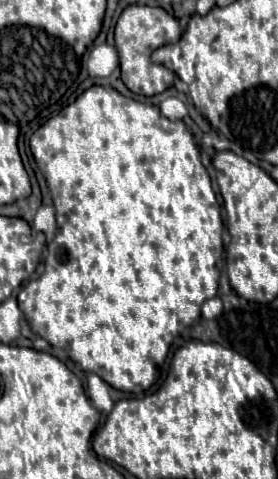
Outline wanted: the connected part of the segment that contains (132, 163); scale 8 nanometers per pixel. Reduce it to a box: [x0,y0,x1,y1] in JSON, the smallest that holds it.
[19,86,223,394]

